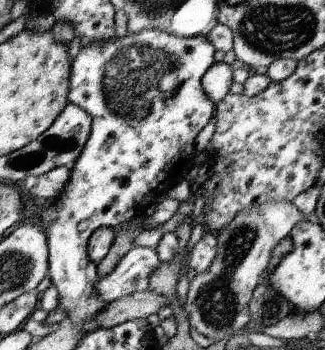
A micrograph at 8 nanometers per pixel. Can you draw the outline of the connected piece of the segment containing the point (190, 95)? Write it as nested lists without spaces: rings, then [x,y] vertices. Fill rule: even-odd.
[[[159,27],[155,29],[145,29],[139,33],[127,33],[124,37],[113,35],[109,41],[99,41],[91,43],[89,47],[83,47],[79,51],[75,62],[72,65],[71,91],[69,94],[69,104],[79,105],[85,109],[92,118],[92,127],[88,141],[83,147],[83,153],[79,155],[75,167],[72,168],[74,174],[69,187],[64,195],[59,199],[46,204],[46,209],[41,214],[41,224],[49,235],[49,247],[52,248],[51,262],[49,263],[49,275],[53,285],[59,293],[59,305],[65,309],[67,320],[73,325],[83,325],[83,323],[93,323],[93,319],[99,319],[101,314],[108,309],[105,299],[101,299],[101,293],[97,291],[100,285],[99,269],[92,263],[88,254],[88,240],[99,227],[112,226],[120,227],[122,223],[130,222],[134,218],[145,215],[145,211],[151,205],[157,205],[162,197],[175,188],[181,181],[185,180],[185,175],[193,167],[193,156],[197,152],[195,139],[198,133],[211,121],[215,112],[215,103],[207,97],[203,90],[201,81],[203,75],[213,67],[215,63],[215,52],[217,49],[207,41],[206,36],[176,37],[167,31],[161,31]]]

